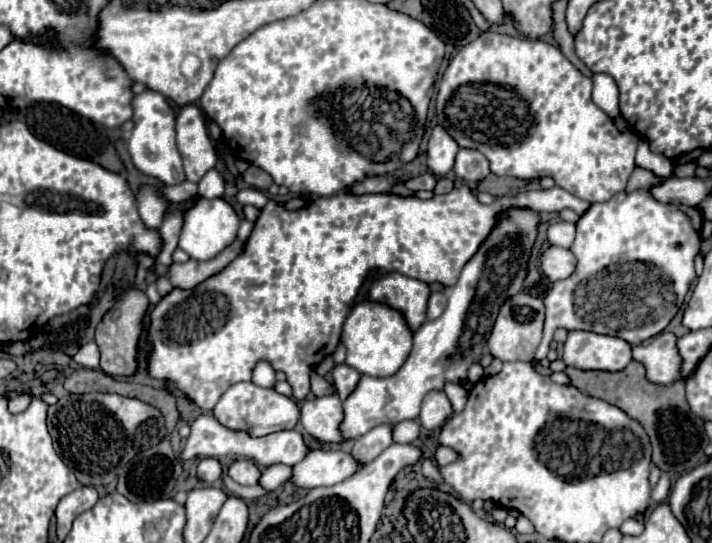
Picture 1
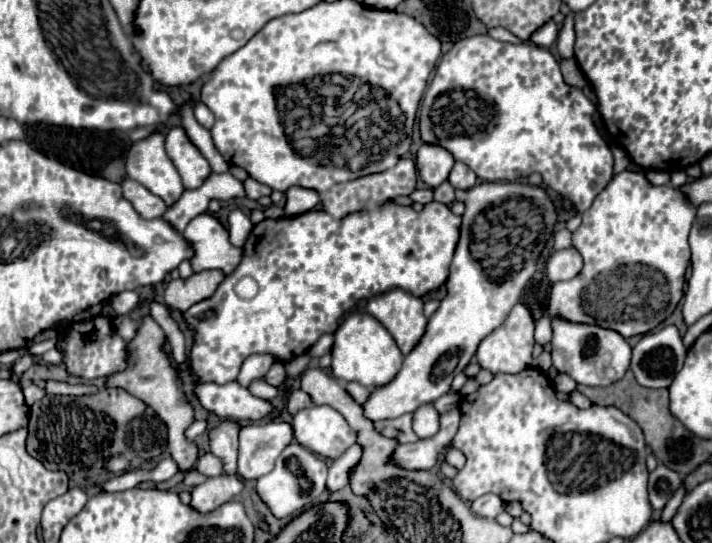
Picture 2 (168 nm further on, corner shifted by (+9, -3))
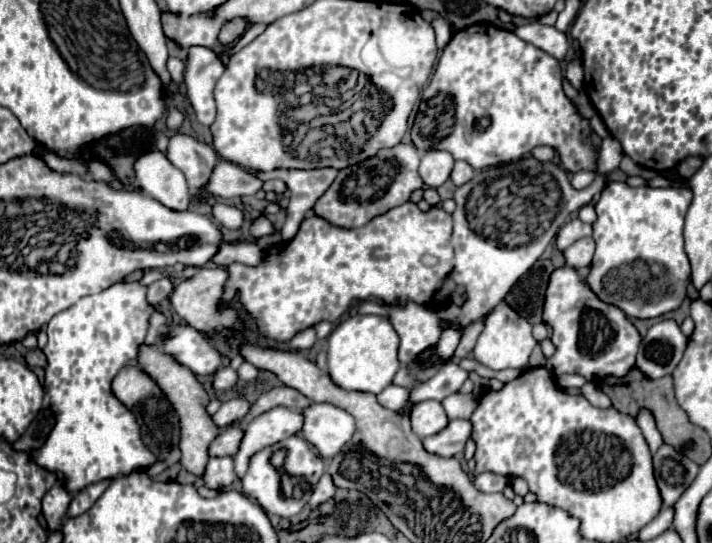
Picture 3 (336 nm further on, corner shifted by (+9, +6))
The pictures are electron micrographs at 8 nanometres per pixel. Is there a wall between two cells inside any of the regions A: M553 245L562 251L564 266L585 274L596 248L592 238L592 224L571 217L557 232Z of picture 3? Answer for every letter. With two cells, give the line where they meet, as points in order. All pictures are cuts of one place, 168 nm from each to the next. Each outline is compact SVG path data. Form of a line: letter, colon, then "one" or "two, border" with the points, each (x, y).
A: two, border (591, 236), (578, 238), (562, 251)

